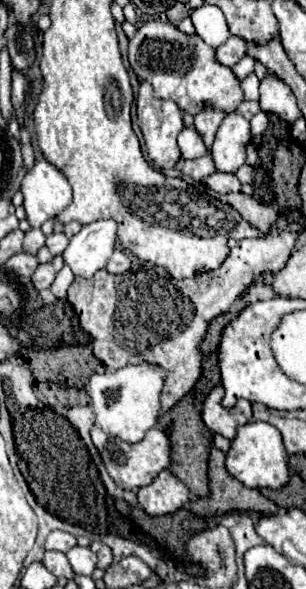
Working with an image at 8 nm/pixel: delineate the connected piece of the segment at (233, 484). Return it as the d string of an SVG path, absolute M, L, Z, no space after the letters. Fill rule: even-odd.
M212 447L210 451L210 461L208 461L208 477L210 477L210 495L204 497L204 499L196 499L192 501L190 509L194 515L198 517L222 517L230 511L256 511L256 513L262 513L262 515L274 515L278 513L278 505L270 499L266 499L258 489L250 489L246 485L242 485L238 479L234 479L228 471L226 471L226 455Z

